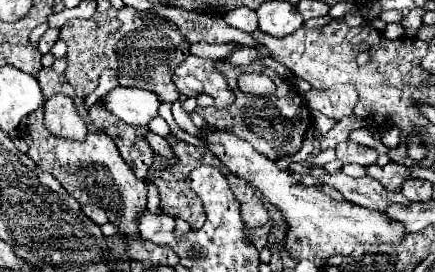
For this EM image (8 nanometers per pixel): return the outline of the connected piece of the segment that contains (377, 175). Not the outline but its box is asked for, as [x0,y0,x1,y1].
[367,161,411,191]

